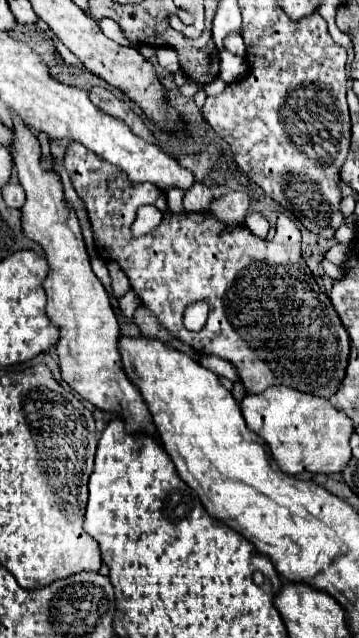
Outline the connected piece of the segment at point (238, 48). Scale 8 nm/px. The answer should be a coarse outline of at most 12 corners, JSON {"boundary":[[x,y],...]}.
{"boundary":[[227,34],[225,48],[237,56],[245,56],[241,34]]}

